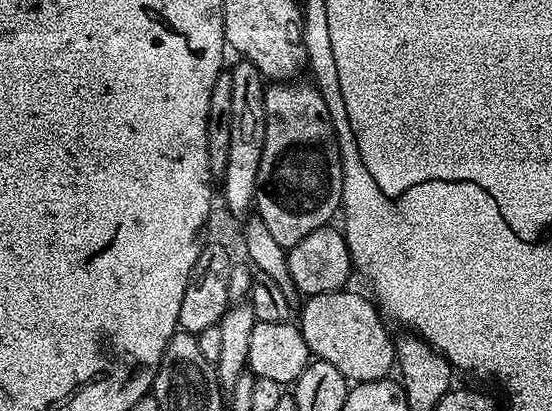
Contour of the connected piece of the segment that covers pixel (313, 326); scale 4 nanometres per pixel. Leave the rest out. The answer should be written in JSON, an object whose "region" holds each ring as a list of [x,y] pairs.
{"region":[[[349,292],[315,295],[300,306],[299,328],[309,352],[316,360],[337,367],[349,383],[390,376],[389,368],[395,365],[394,338],[389,338],[386,322],[376,304],[366,294],[365,298],[361,293]]]}

